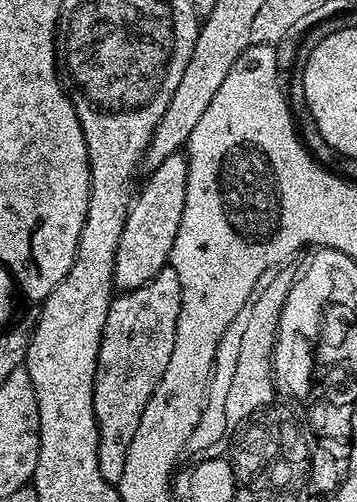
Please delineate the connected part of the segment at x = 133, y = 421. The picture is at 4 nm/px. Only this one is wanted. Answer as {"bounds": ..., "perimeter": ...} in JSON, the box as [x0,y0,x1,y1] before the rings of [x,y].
{"bounds":[94,265,182,484],"perimeter":[[[169,265],[160,269],[152,281],[140,285],[131,291],[115,294],[108,309],[108,321],[104,321],[104,333],[100,341],[98,364],[94,374],[94,416],[98,426],[98,464],[104,481],[117,484],[120,473],[124,473],[124,461],[128,458],[128,448],[132,446],[132,437],[136,437],[136,429],[140,426],[140,417],[144,417],[144,405],[156,393],[156,385],[164,377],[164,369],[168,369],[168,357],[172,357],[172,349],[176,341],[176,321],[180,317],[182,290],[180,277],[176,277],[176,269]]]}

